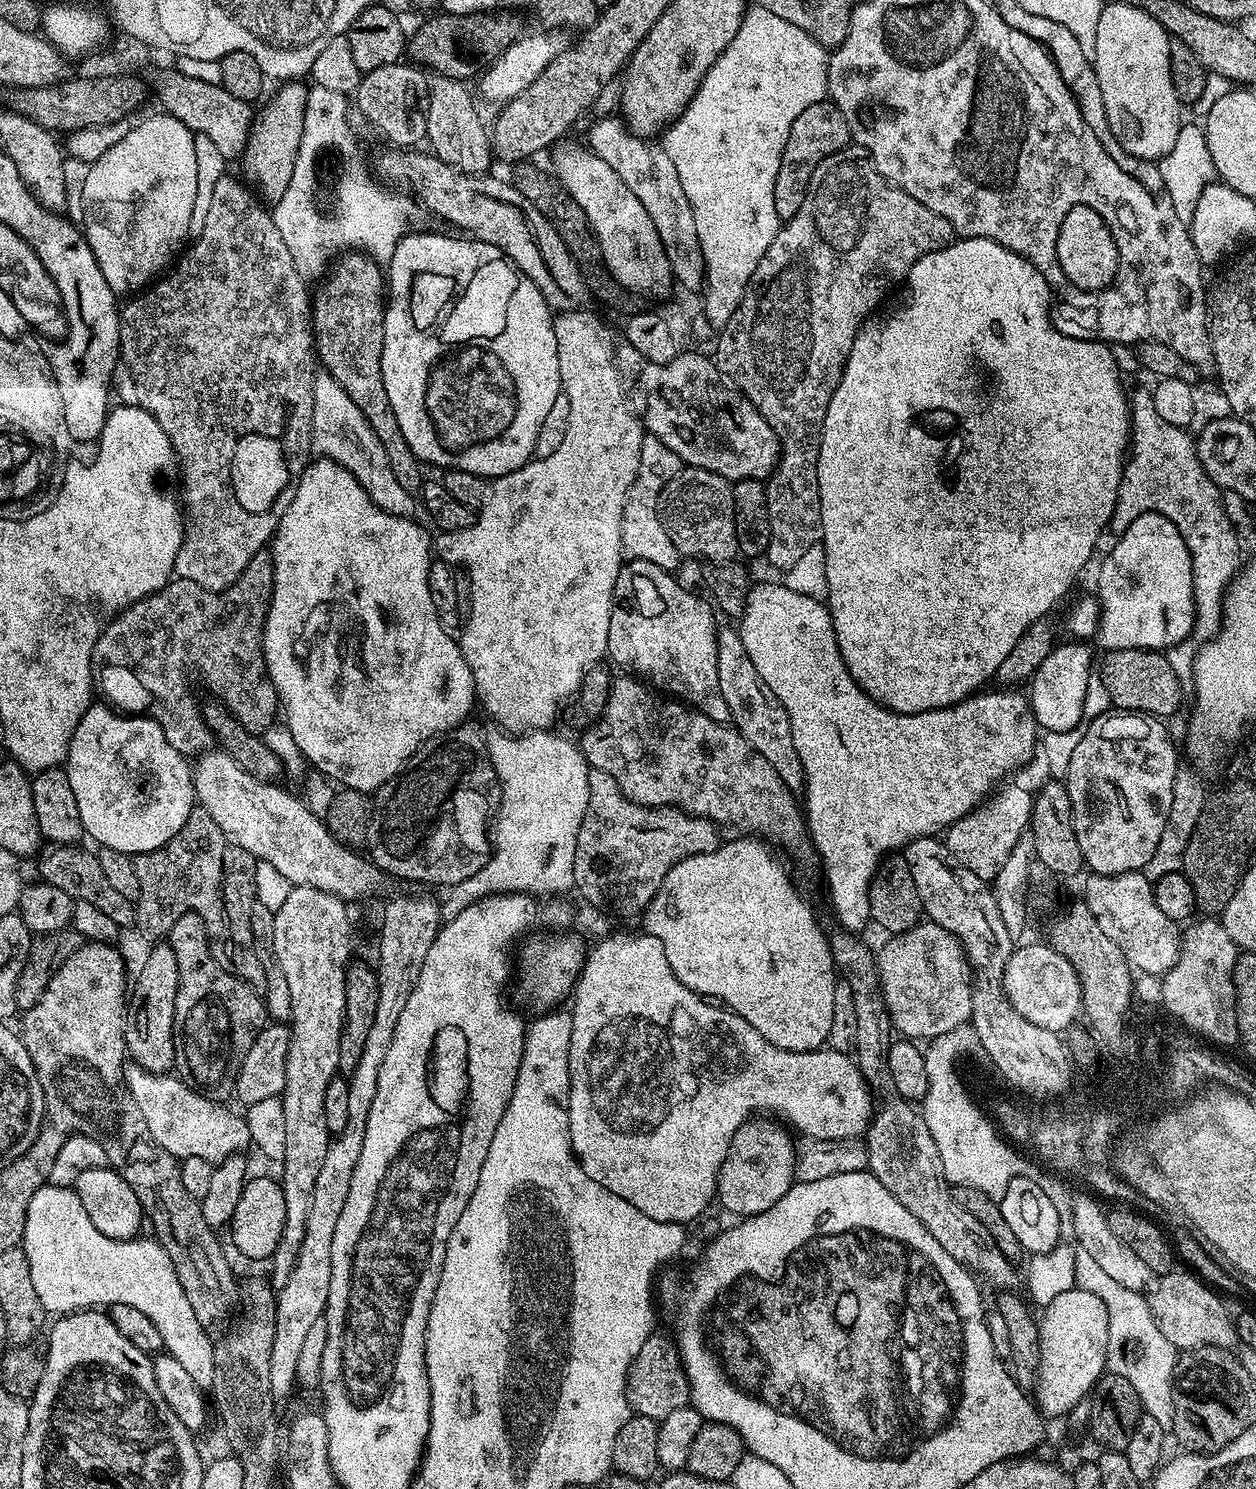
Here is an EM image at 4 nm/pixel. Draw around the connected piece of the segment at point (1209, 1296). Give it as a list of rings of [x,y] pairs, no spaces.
[[[1173,1270],[1161,1275],[1160,1285],[1156,1289],[1153,1287],[1147,1293],[1146,1299],[1158,1330],[1162,1330],[1162,1335],[1177,1350],[1201,1348],[1202,1346],[1235,1349],[1238,1341],[1233,1313],[1228,1313],[1227,1306],[1218,1298],[1220,1296],[1200,1276],[1188,1270],[1183,1271]]]

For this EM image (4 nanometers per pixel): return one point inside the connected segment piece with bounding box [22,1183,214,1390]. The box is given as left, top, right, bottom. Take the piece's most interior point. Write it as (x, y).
(74, 1267)

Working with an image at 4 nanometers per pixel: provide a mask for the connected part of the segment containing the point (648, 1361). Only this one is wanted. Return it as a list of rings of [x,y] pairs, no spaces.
[[[653,1334],[646,1338],[646,1342],[642,1342],[642,1350],[638,1350],[638,1354],[633,1356],[632,1365],[628,1367],[624,1393],[629,1409],[635,1415],[657,1422],[664,1420],[666,1414],[671,1414],[674,1410],[689,1407],[688,1379],[684,1366],[680,1363],[678,1349],[675,1343],[670,1342],[669,1337],[667,1340],[664,1336]]]

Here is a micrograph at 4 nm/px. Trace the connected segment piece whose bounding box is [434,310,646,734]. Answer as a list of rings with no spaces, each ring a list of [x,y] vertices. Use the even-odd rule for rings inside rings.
[[[588,311],[561,312],[554,320],[554,334],[558,338],[558,366],[562,392],[570,398],[570,426],[566,430],[566,438],[562,438],[562,446],[558,446],[554,454],[533,458],[518,470],[505,476],[495,477],[491,481],[486,502],[475,513],[472,524],[457,532],[440,532],[437,540],[436,537],[434,540],[435,555],[449,566],[455,566],[457,569],[464,568],[465,574],[468,575],[466,619],[463,621],[458,643],[466,658],[466,666],[470,666],[470,674],[474,678],[479,707],[482,706],[488,711],[493,725],[499,726],[509,734],[551,729],[556,715],[560,712],[560,703],[563,700],[564,703],[571,701],[584,680],[585,671],[599,665],[608,651],[612,595],[622,567],[622,510],[625,502],[628,501],[630,486],[640,469],[640,451],[642,442],[646,438],[646,429],[641,417],[637,413],[635,416],[631,406],[628,405],[628,396],[624,393],[623,382],[620,381],[622,372],[614,359],[614,344],[608,341],[612,332],[594,313]]]

